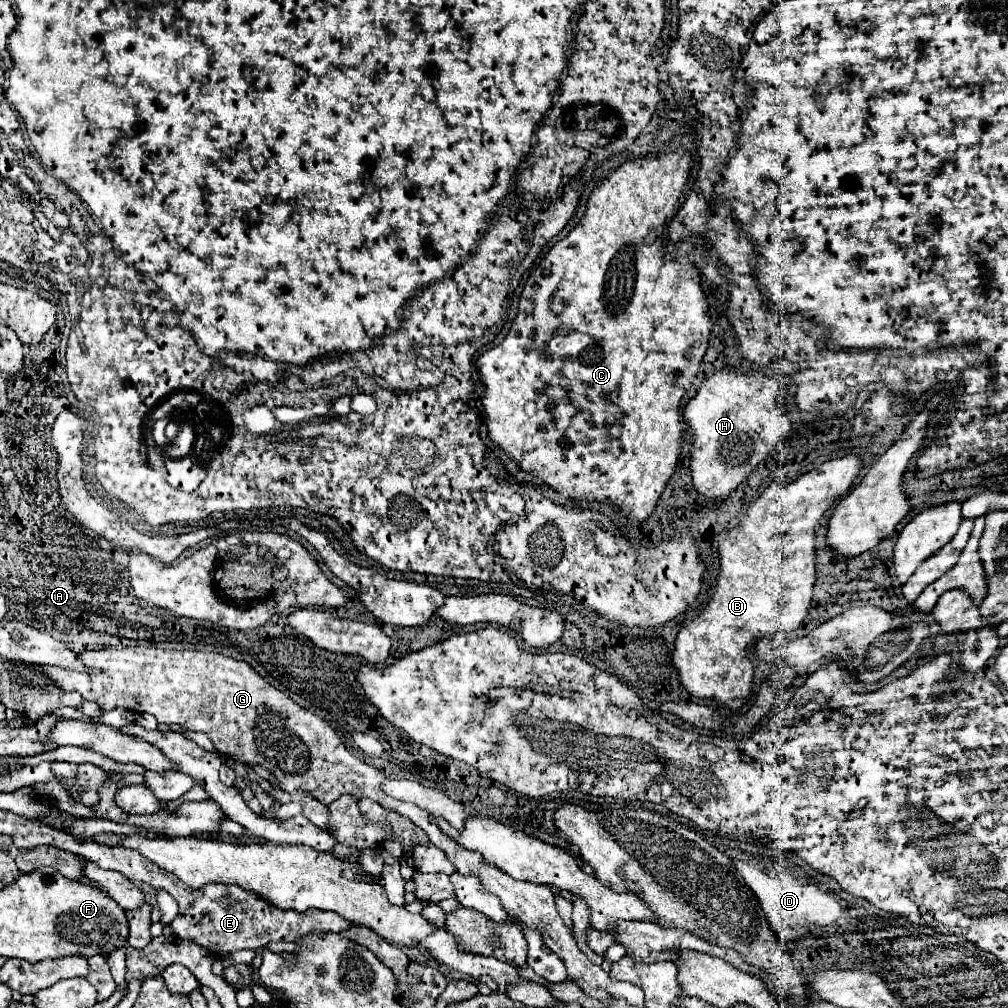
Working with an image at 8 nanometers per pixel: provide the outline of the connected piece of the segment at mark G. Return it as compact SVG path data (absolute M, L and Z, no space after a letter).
M112 647L112 649L98 649L98 651L82 651L82 653L78 653L78 661L82 661L82 663L88 665L90 669L98 669L98 671L96 671L96 673L80 673L80 671L68 671L68 669L62 669L62 667L44 667L44 665L36 665L36 667L30 667L30 669L32 669L34 673L40 673L44 679L48 679L48 681L50 681L52 685L56 685L60 691L78 691L86 701L96 701L96 703L100 703L106 711L110 711L112 707L124 707L124 709L136 711L136 713L150 713L150 715L156 717L158 723L164 723L164 725L178 723L178 725L184 725L188 731L202 731L202 733L206 733L206 735L210 737L210 741L214 743L214 747L216 747L218 753L228 755L228 757L232 757L232 759L236 759L236 761L242 761L242 763L256 763L256 765L268 769L268 771L280 781L280 787L282 787L284 791L288 791L288 793L298 791L298 789L306 789L306 791L310 791L314 797L318 797L318 799L320 799L322 803L326 803L326 805L330 805L332 801L336 801L336 799L338 799L340 795L344 795L344 793L348 793L348 795L352 795L352 797L358 797L358 799L368 797L368 799L372 799L372 801L376 801L376 803L380 803L380 805L386 803L386 801L384 801L386 795L380 793L380 785L382 785L384 781L388 781L388 777L384 775L384 771L380 771L380 769L368 765L366 761L358 759L358 757L350 751L348 741L346 741L346 745L344 745L344 741L340 739L340 735L338 735L322 717L316 717L316 713L310 713L308 709L304 709L304 707L300 707L298 703L294 703L290 697L286 697L282 691L278 691L278 689L272 687L266 679L262 679L262 677L260 677L248 663L244 663L244 661L236 661L236 659L224 657L224 655L220 655L220 653L206 653L206 651L168 651L168 649L158 649L158 647L126 647L126 649L122 649L122 647Z

